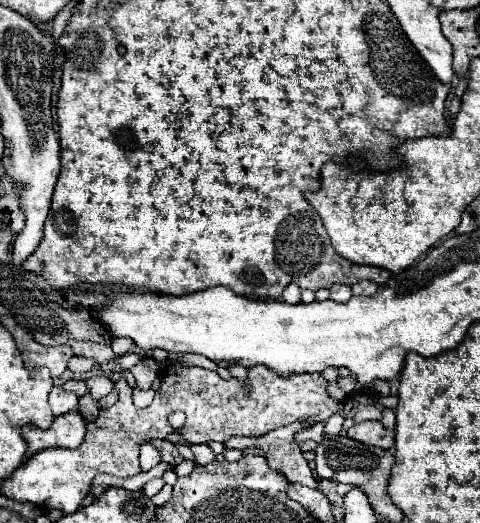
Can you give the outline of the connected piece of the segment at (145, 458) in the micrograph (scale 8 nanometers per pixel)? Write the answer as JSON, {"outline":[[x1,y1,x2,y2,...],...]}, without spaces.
{"outline":[[143,444,141,446,141,456,139,456,139,460,141,460,141,470,151,470,155,464,159,464,161,462,161,456,159,456,159,452,151,446,151,444]]}

